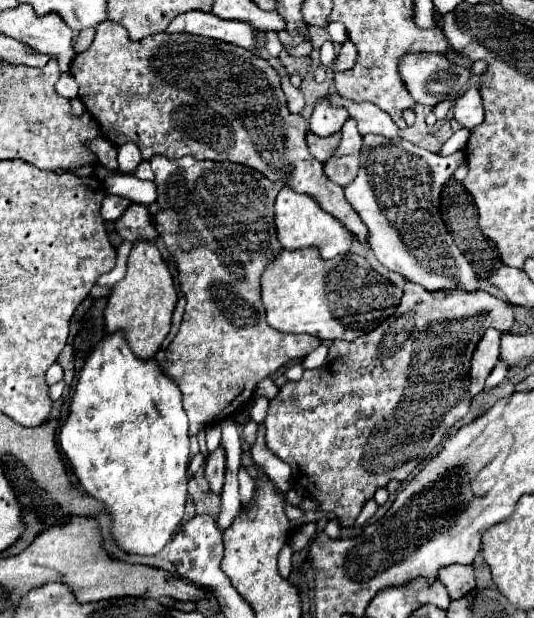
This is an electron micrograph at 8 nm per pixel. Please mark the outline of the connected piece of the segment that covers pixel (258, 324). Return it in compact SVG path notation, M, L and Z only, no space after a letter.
M154 155L150 165L160 205L154 225L178 265L180 289L188 301L176 339L168 349L160 349L154 359L162 371L178 383L190 419L190 435L198 435L206 425L222 421L240 405L248 403L262 379L272 377L290 361L302 361L322 341L314 335L288 335L268 327L260 299L260 275L282 249L274 227L274 201L284 185L280 181L270 181L252 167L232 161L216 163L192 157L166 159L164 155Z

